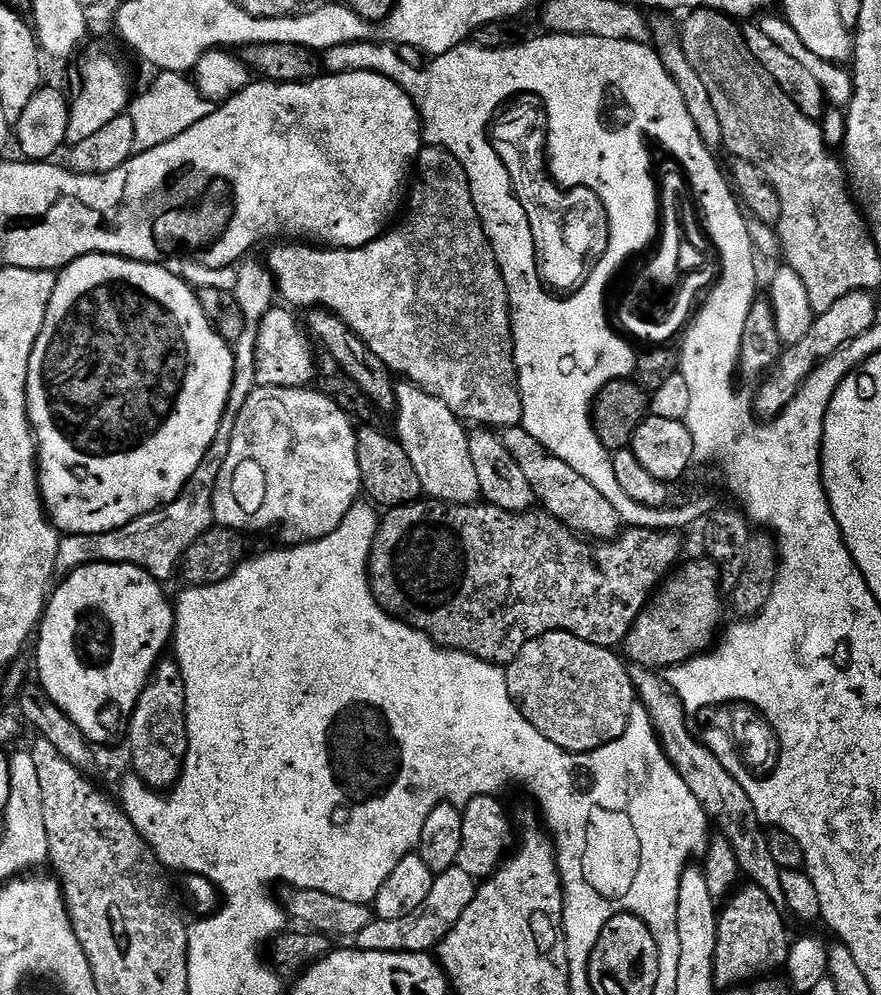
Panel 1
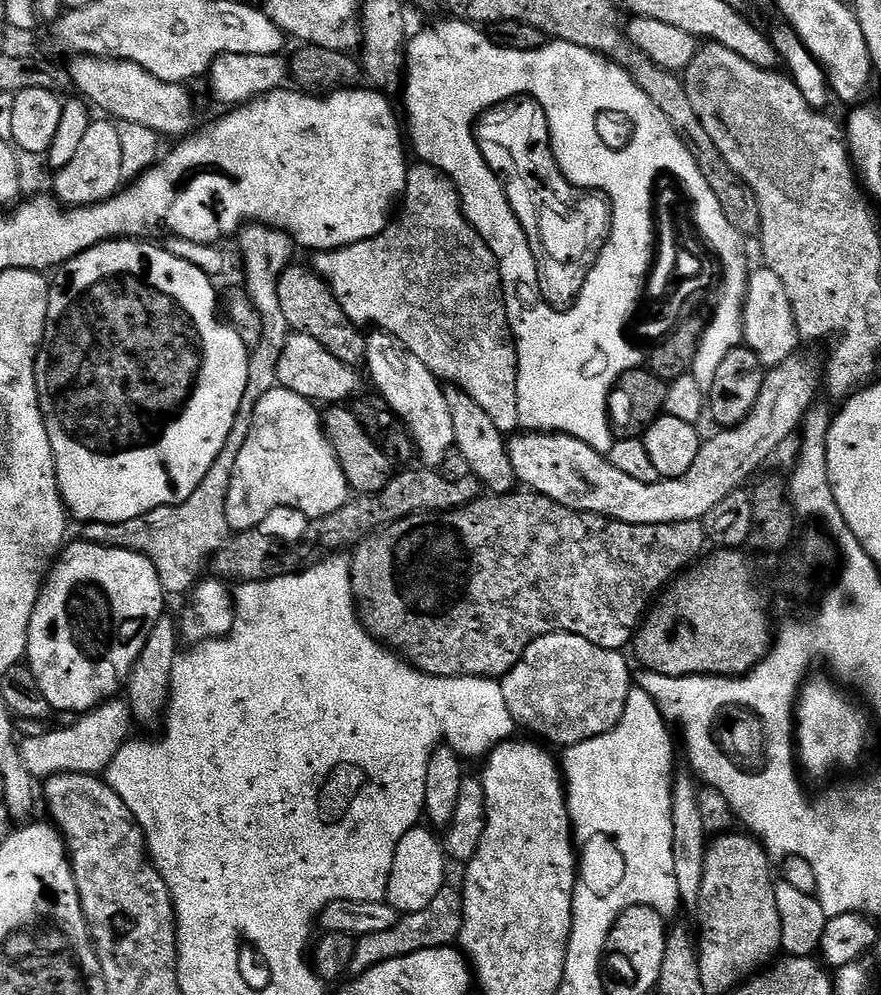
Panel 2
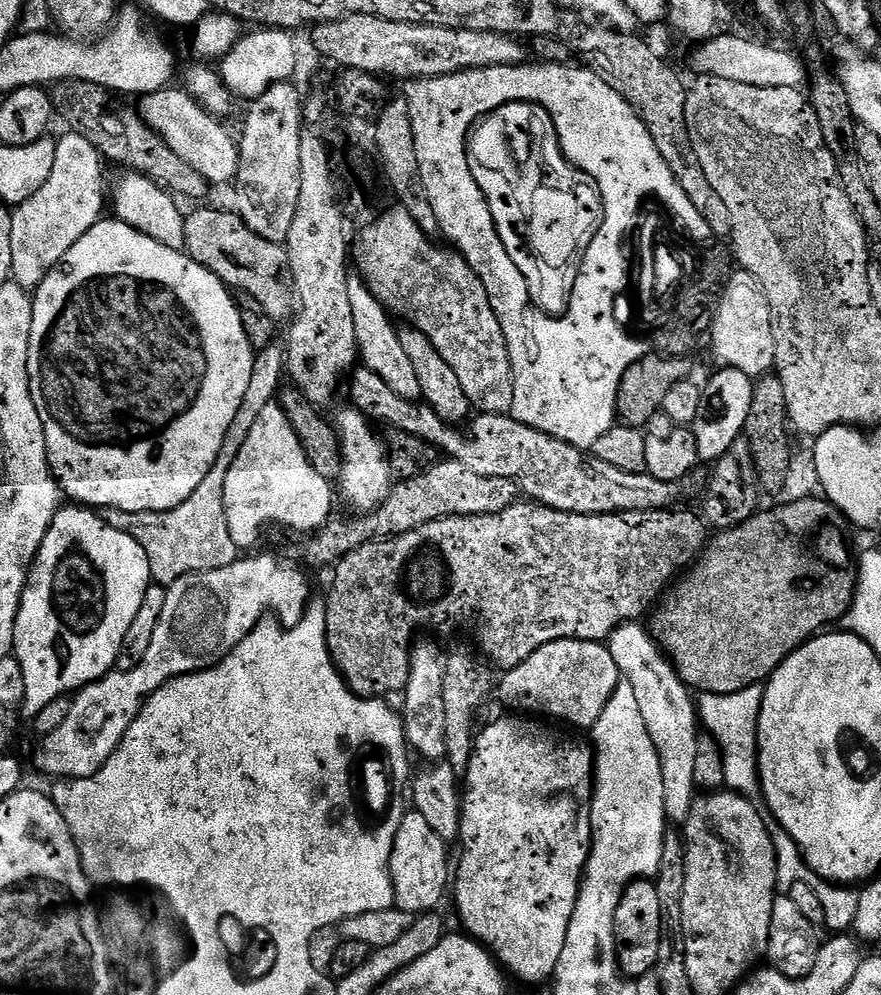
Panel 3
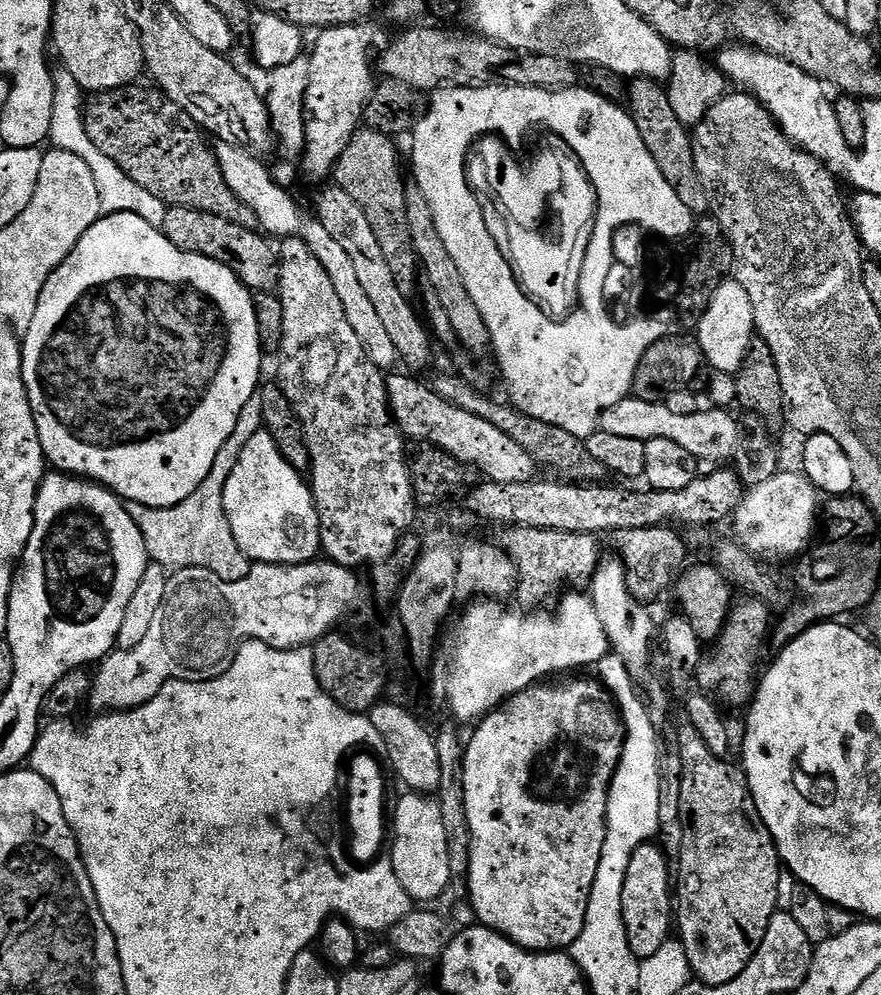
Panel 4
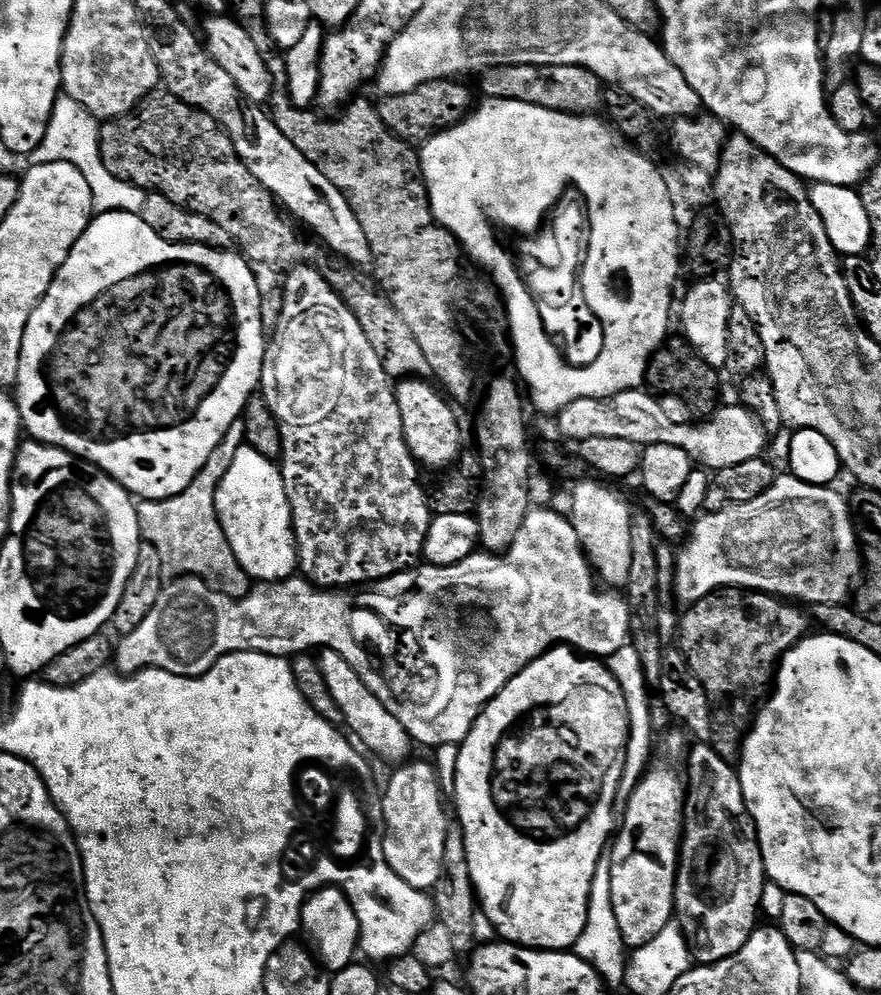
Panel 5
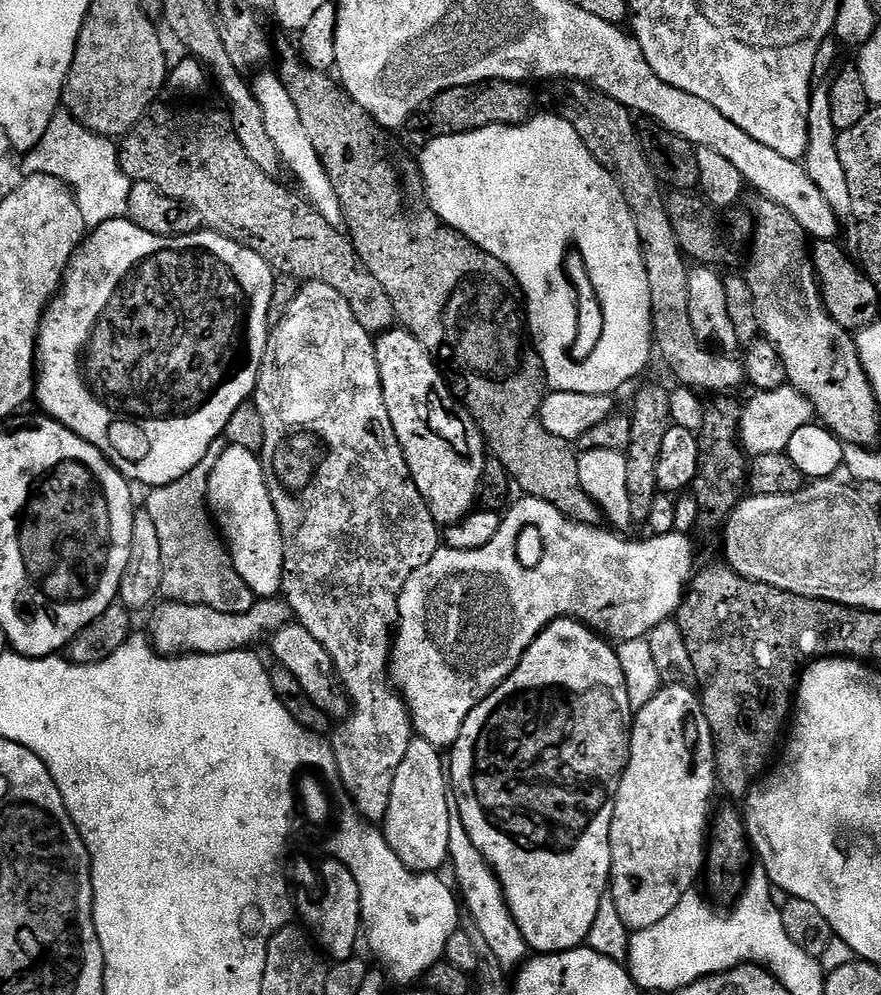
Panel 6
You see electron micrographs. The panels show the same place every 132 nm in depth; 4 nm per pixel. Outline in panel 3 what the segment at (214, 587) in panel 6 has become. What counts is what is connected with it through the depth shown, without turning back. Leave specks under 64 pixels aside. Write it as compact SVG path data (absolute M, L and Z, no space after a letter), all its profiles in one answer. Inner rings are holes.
M279 343L255 353L246 398L242 398L242 406L238 406L238 414L234 414L230 430L226 430L222 450L214 466L210 466L206 478L202 478L202 486L198 486L186 502L165 512L123 512L109 508L103 513L107 524L114 526L114 530L122 530L122 534L130 534L130 538L146 550L155 583L167 586L178 582L178 578L186 574L222 570L222 566L230 566L238 559L236 543L234 538L230 538L230 526L226 526L226 474L230 474L230 466L234 466L238 450L242 450L246 438L250 438L250 430L258 414L262 414L262 409L277 399L282 388L280 379L285 379L285 376L286 352Z

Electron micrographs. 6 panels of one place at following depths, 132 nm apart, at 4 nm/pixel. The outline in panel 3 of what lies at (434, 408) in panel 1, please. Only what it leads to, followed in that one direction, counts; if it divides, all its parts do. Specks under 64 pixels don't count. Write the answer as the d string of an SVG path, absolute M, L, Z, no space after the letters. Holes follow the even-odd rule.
M349 275L348 289L350 290L350 310L354 310L356 347L363 367L374 370L374 374L378 374L382 382L386 382L386 386L394 390L394 394L407 400L419 401L422 395L418 384L418 373L414 370L406 349L402 347L400 333L397 325L392 325L394 320L388 309L378 302L378 298L374 298L368 283L360 275Z

